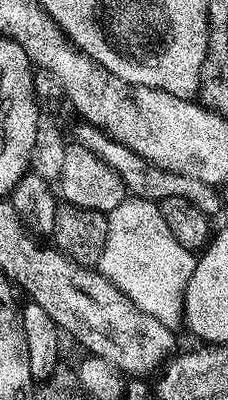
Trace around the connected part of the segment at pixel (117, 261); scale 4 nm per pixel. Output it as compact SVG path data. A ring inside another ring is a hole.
M127 196L121 204L117 204L117 208L113 208L107 214L107 234L104 236L103 251L99 253L97 269L117 289L125 292L125 296L129 296L129 300L133 300L133 304L137 304L141 312L149 312L149 316L168 324L180 321L183 312L183 290L195 271L196 261L196 255L186 250L173 236L169 224L165 224L165 216L161 216L156 203L148 202L145 198Z

